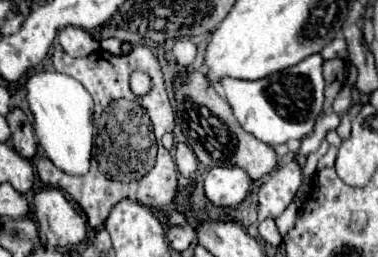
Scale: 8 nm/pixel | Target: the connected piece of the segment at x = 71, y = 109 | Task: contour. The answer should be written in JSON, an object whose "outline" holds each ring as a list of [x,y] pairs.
{"outline":[[[41,70],[27,78],[27,102],[35,118],[35,134],[49,160],[73,176],[89,172],[93,150],[93,98],[81,82],[57,70]]]}

